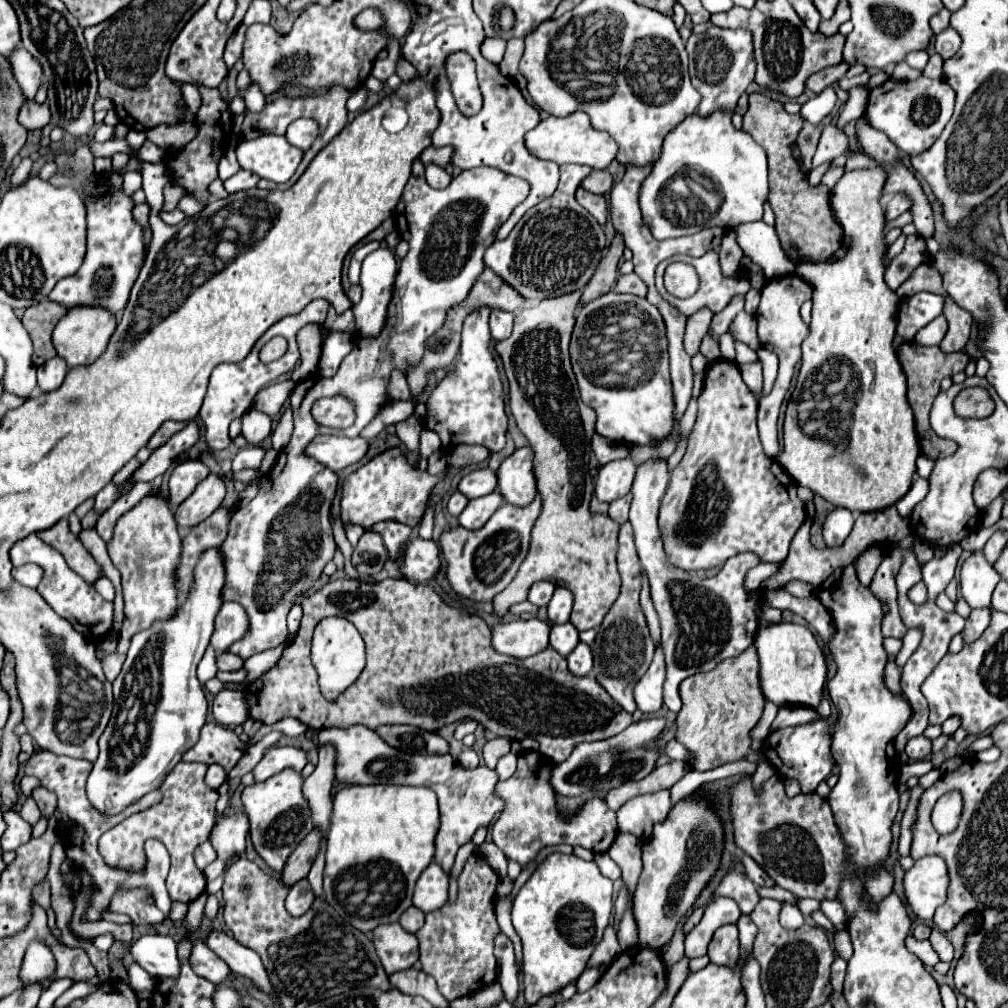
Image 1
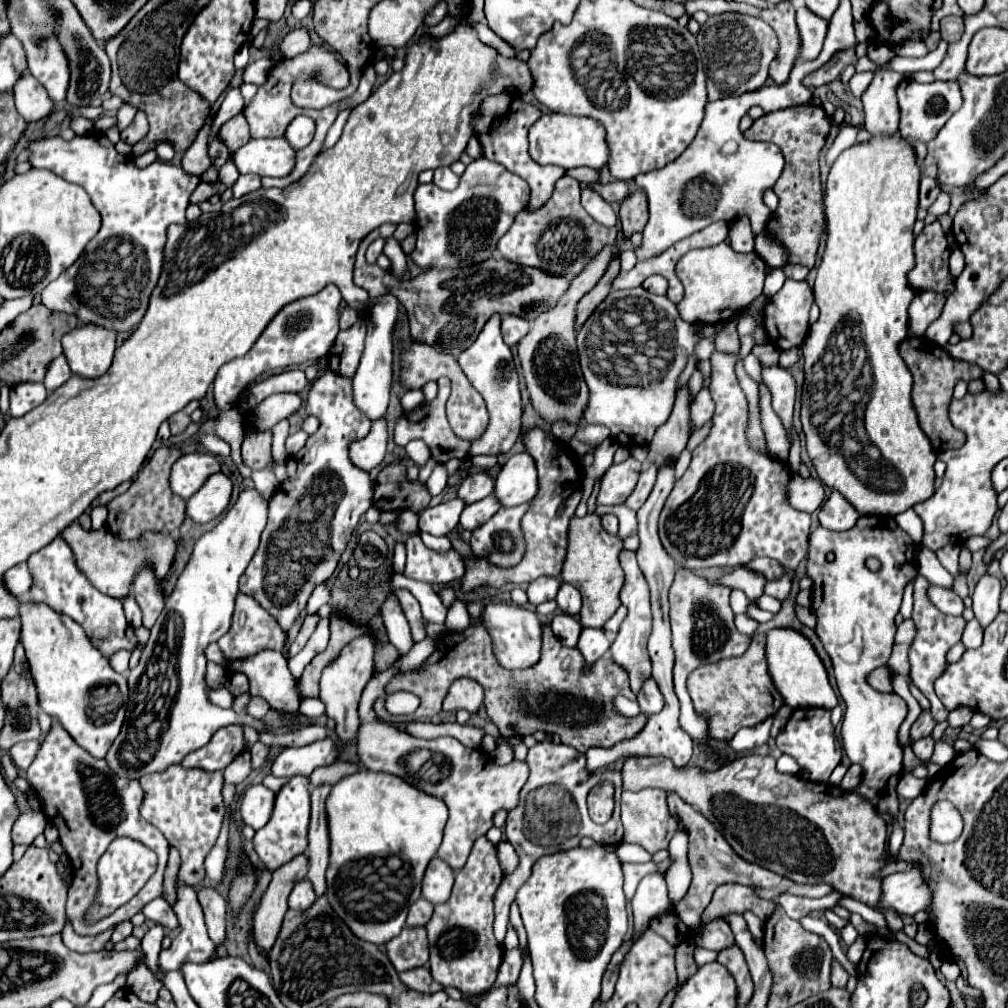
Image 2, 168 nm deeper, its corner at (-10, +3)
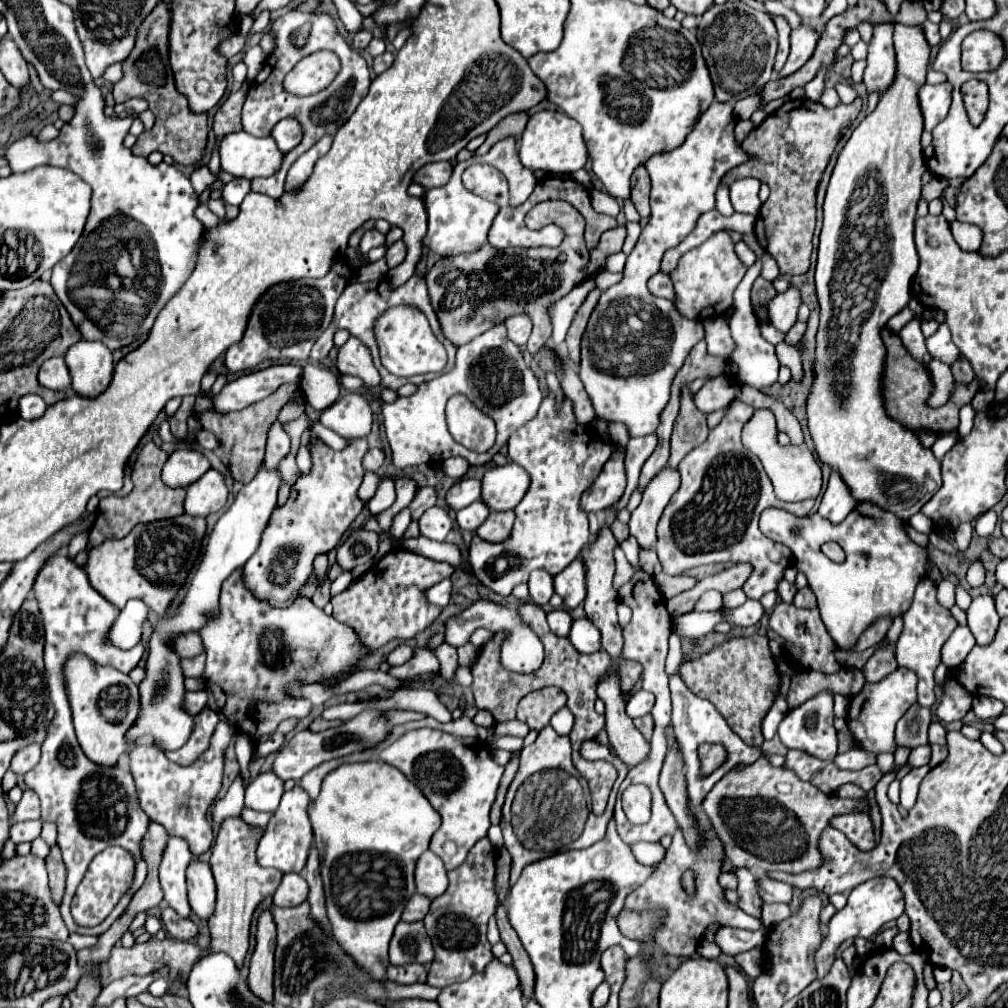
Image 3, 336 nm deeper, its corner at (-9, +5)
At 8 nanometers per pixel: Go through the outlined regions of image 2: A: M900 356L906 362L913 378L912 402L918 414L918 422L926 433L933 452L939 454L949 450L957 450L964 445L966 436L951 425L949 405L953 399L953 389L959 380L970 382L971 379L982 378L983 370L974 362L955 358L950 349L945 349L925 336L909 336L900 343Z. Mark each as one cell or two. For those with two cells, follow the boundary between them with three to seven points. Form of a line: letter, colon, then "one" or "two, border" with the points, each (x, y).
A: one

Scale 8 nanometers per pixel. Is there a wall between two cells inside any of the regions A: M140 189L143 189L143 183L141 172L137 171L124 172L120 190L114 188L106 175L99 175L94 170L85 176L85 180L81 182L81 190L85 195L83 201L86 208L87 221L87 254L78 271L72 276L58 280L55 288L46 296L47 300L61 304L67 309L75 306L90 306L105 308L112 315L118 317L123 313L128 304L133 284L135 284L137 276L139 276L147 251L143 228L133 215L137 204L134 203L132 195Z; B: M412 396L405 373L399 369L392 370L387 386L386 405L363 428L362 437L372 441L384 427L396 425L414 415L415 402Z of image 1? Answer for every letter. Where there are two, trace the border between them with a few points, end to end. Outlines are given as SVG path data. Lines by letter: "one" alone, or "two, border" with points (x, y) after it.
A: one
B: two, border (413, 401), (410, 399), (394, 399), (386, 404)

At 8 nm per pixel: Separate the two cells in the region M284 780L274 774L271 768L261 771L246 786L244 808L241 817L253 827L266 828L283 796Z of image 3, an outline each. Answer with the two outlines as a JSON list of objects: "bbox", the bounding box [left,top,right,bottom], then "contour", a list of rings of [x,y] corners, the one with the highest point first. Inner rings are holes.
[{"bbox":[244,768,284,812],"contour":[[[271,768],[261,771],[246,786],[244,807],[259,812],[274,812],[283,796],[284,780],[274,774]]]},{"bbox":[240,807,274,829],"contour":[[[244,807],[240,816],[245,823],[249,823],[253,825],[253,827],[262,827],[262,829],[264,829],[268,825],[269,820],[271,820],[271,817],[273,817],[273,814],[274,812],[257,812]]]}]

